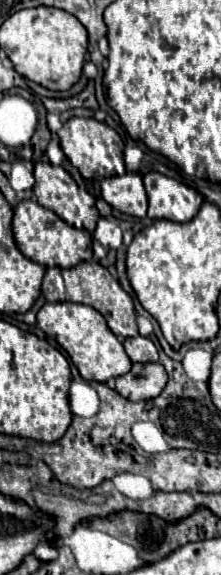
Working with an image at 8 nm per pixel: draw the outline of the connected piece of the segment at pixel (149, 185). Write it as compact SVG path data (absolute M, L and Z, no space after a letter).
M149 172L143 176L145 190L149 196L149 218L151 220L173 220L187 222L195 218L203 204L203 196L173 178L167 178L159 172Z

